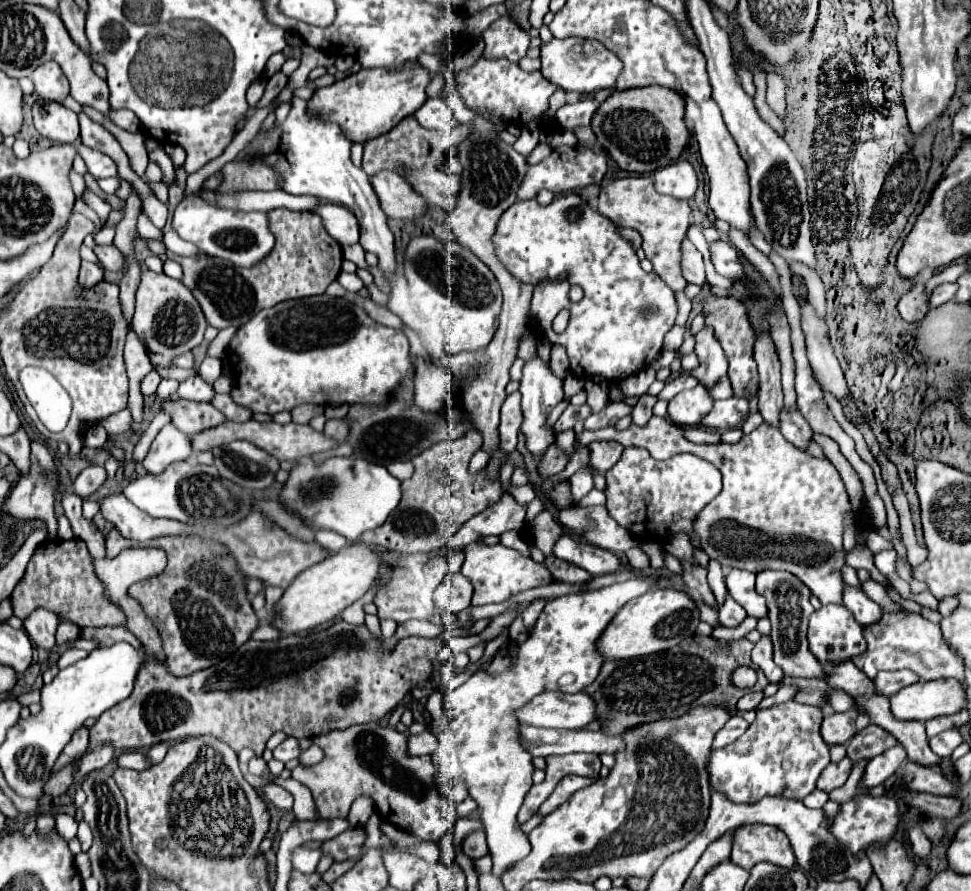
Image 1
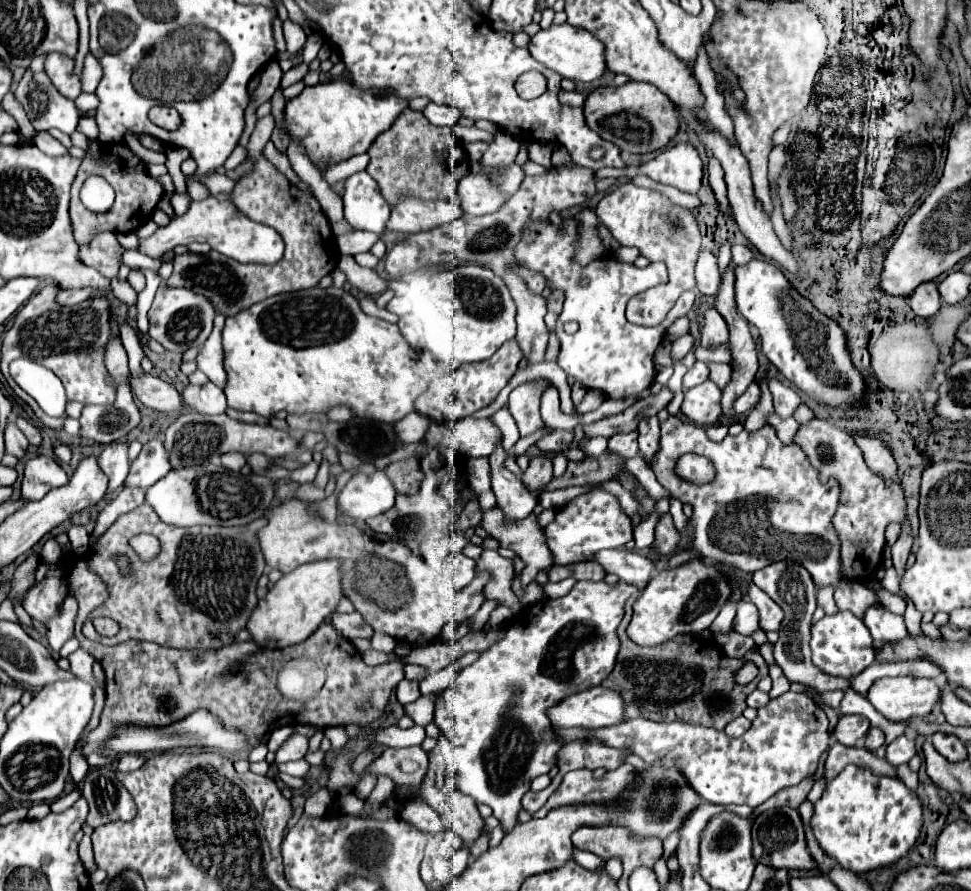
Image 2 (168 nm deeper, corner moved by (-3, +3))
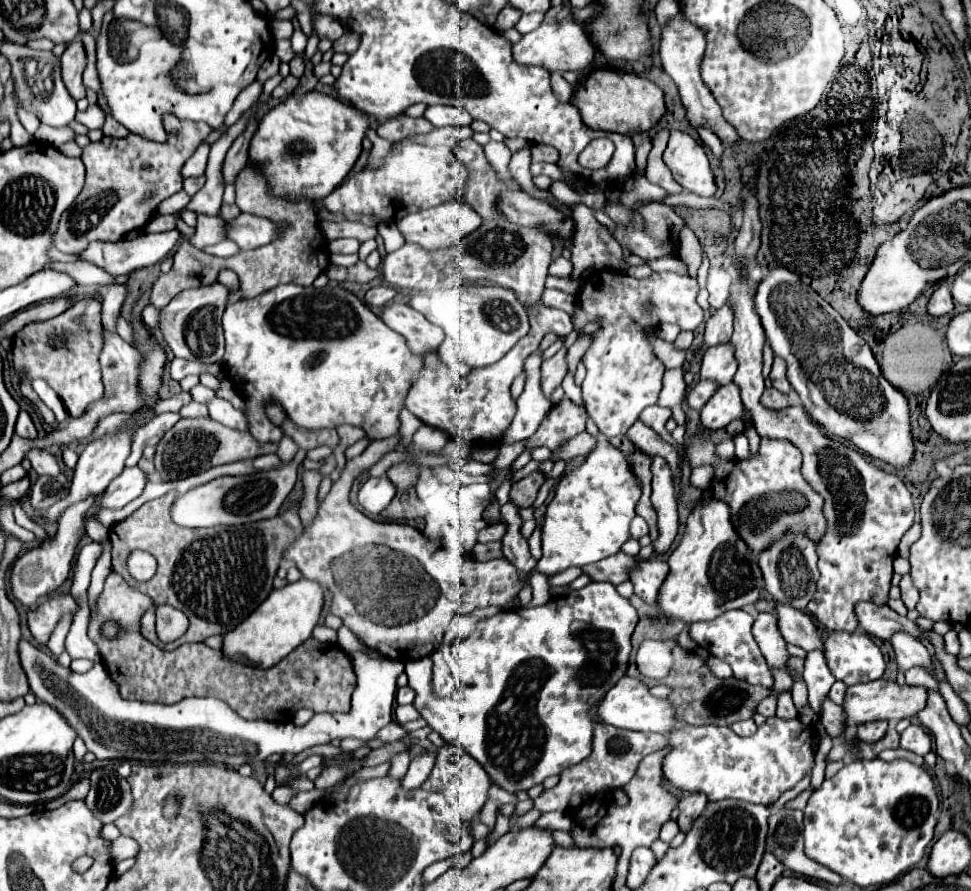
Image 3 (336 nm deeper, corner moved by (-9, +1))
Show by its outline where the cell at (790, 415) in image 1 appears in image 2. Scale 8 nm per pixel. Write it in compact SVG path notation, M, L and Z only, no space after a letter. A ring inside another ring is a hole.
M771 378L769 380L769 390L773 394L773 406L775 406L775 414L785 420L785 418L791 418L793 412L801 406L801 398L795 390L791 390L789 386L781 384L779 380Z

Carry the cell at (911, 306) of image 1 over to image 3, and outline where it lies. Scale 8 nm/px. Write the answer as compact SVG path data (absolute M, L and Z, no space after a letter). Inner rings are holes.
M941 284L941 286L933 292L933 296L931 296L931 300L929 300L929 304L927 304L927 312L929 312L931 316L939 318L939 316L943 316L943 314L947 314L947 312L951 312L951 310L953 310L951 290L949 290L949 286Z

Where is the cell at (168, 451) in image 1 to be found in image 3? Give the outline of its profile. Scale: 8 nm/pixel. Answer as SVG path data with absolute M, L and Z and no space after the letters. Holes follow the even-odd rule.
M139 466L125 468L125 470L107 486L107 492L101 494L99 508L119 510L119 508L127 506L131 500L135 500L135 498L143 492L145 484L147 484L147 476L145 476L145 472L139 470Z

